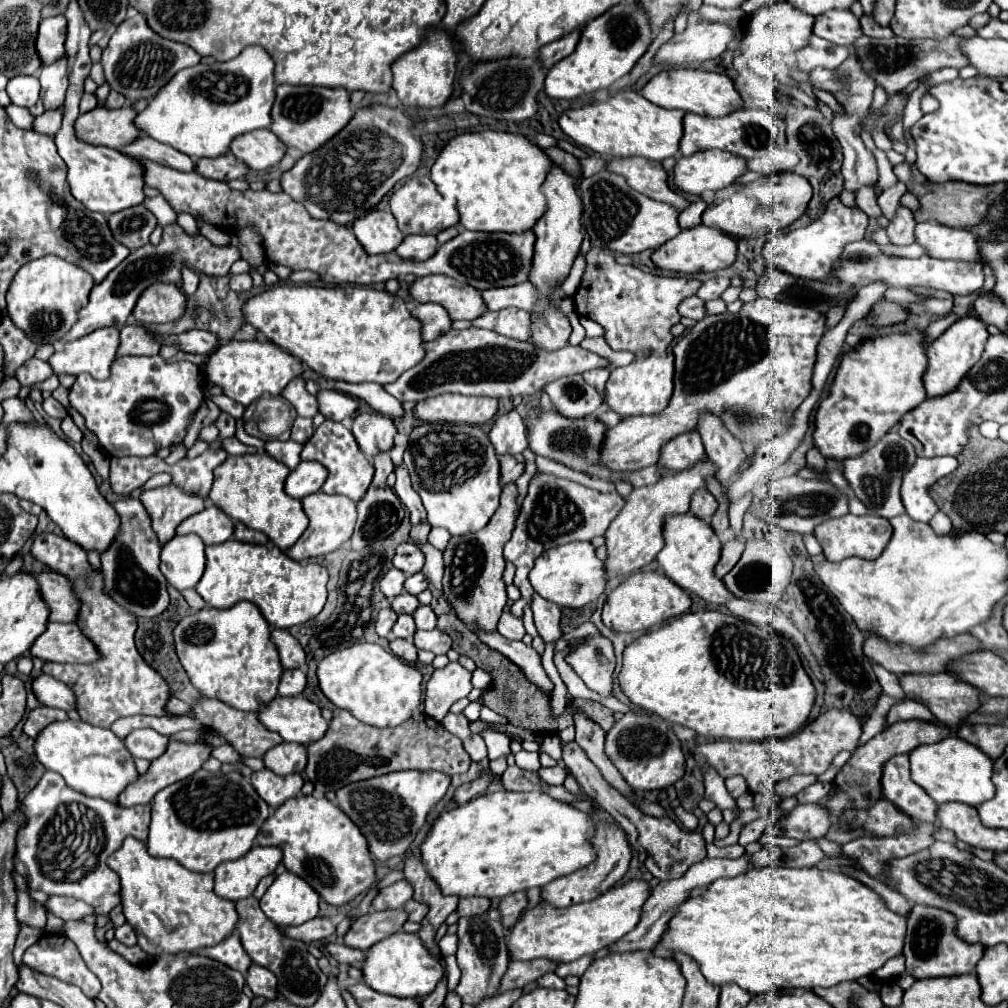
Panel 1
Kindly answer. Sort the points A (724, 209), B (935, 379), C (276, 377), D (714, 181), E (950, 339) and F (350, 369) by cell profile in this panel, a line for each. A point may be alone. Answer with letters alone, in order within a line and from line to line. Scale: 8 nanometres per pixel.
A
B E
C
D
F

